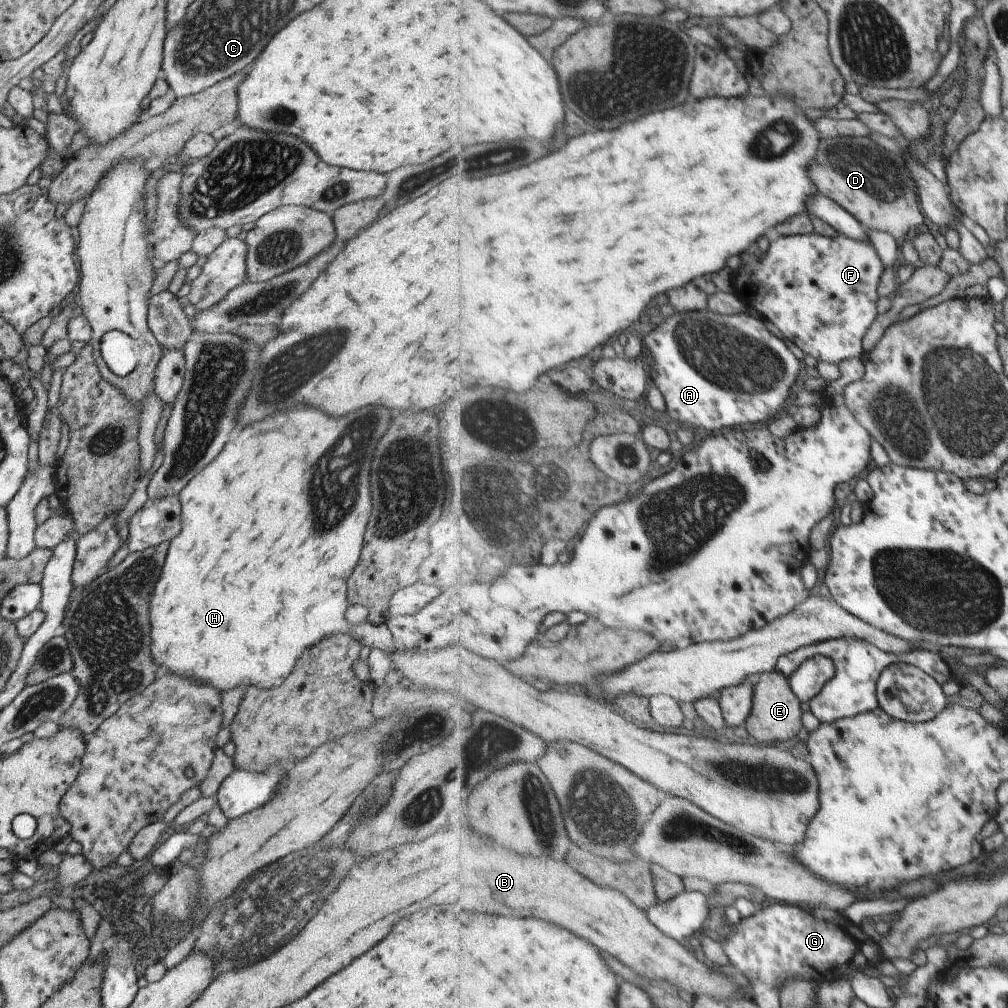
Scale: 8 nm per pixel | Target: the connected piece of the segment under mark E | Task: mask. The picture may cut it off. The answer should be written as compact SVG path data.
M777 670L758 676L755 685L754 709L747 721L747 729L751 736L760 743L771 742L772 739L786 741L802 737L805 734L804 704L792 689L791 678Z

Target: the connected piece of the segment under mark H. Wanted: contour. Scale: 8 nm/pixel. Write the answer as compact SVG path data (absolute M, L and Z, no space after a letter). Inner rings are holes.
M368 406L368 408L366 408L366 410L360 410L360 412L356 412L356 414L352 414L352 416L348 416L348 418L338 418L338 420L332 420L332 418L328 418L328 416L326 416L326 414L324 414L324 412L320 412L320 410L310 410L310 408L294 408L294 410L288 410L288 412L282 412L282 414L278 414L278 416L274 416L274 418L270 418L270 420L266 420L266 422L262 422L262 424L254 424L254 426L250 426L250 428L244 428L244 430L242 430L242 432L240 432L240 434L238 434L238 438L232 438L232 440L230 440L230 442L228 442L228 444L226 444L226 446L224 446L224 450L222 450L222 452L220 452L220 454L218 454L218 456L216 456L216 460L212 460L212 464L208 464L208 466L207 466L207 467L204 467L204 468L203 468L203 469L202 469L202 472L199 472L199 473L198 473L198 474L197 474L197 475L196 475L196 476L195 476L195 477L194 477L194 478L193 478L193 479L192 479L192 480L191 480L191 481L190 481L190 482L188 482L188 484L186 484L186 486L184 486L184 488L183 488L183 489L182 489L182 490L181 490L181 491L180 491L180 492L179 492L179 501L180 501L180 504L181 504L181 529L180 529L180 532L179 532L179 533L178 533L178 534L177 534L177 535L176 535L176 536L175 536L175 537L174 537L174 538L173 538L173 539L172 539L172 540L171 540L171 541L169 541L169 549L168 549L168 550L167 550L167 555L166 555L166 558L165 558L165 563L164 563L164 564L163 564L163 567L162 567L162 568L161 568L161 572L162 572L162 574L160 574L160 580L158 580L158 582L156 582L156 588L154 588L154 590L152 590L152 596L150 596L150 606L148 606L148 608L150 608L150 612L148 612L148 618L150 618L150 628L152 628L152 630L150 630L150 638L152 638L152 648L150 648L150 650L152 650L152 658L154 658L154 662L156 662L156 664L158 664L158 666L166 666L166 668L168 668L168 670L170 670L170 672L172 672L172 674L176 674L176 676L184 676L184 678L190 678L190 680L191 680L191 681L193 681L193 682L194 682L194 683L200 683L200 684L201 684L201 685L208 685L208 686L209 686L209 687L214 687L214 688L215 688L215 689L217 689L217 690L218 690L218 691L219 691L219 692L220 692L220 694L221 694L221 693L223 693L223 692L224 692L224 691L231 691L231 690L232 690L232 689L235 689L235 688L236 688L236 687L243 687L243 688L244 688L244 690L247 690L247 689L248 689L248 688L249 688L249 687L258 687L258 688L259 688L259 689L266 689L266 690L271 690L271 691L274 691L274 690L276 690L276 688L277 688L277 686L280 686L280 685L281 685L281 684L282 684L282 683L283 683L283 682L284 682L284 680L286 680L286 678L288 678L288 676L290 676L290 673L291 673L291 672L292 672L292 671L293 671L293 670L294 670L294 669L295 669L295 666L296 666L296 665L297 665L297 664L298 664L298 663L299 663L299 660L300 660L300 657L301 657L301 656L302 656L302 655L303 655L303 654L304 654L304 653L305 653L305 652L306 652L306 651L307 651L307 650L308 650L308 649L309 649L309 648L312 648L312 647L315 647L315 646L316 646L316 645L317 645L317 644L318 644L318 643L322 643L322 642L323 642L323 640L324 640L324 639L327 639L327 638L330 638L330 637L331 637L331 636L334 636L334 635L335 635L335 634L338 634L338 633L342 633L342 634L347 634L347 635L348 635L348 634L349 634L349 633L350 633L350 634L352 634L352 632L353 632L353 630L358 630L358 624L353 624L353 623L351 623L351 622L349 622L349 621L348 621L348 620L347 620L347 619L346 619L346 618L345 618L345 617L344 617L344 612L346 612L346 609L347 609L347 608L348 608L348 606L349 606L349 604L348 604L348 599L347 599L347 596L348 596L348 585L347 585L347 580L348 580L348 579L349 579L349 578L350 578L350 575L351 575L351 574L352 574L352 572L354 572L354 571L355 571L355 568L356 568L356 564L358 564L358 563L359 563L359 560L360 560L360 557L361 557L361 552L362 552L362 549L363 549L363 546L364 546L364 532L366 532L366 527L367 527L367 524L368 524L368 518L370 518L370 508L372 508L372 500L370 500L370 488L368 488L368 484L370 484L370 474L368 474L368 472L370 472L370 464L372 464L372 448L376 448L376 440L380 440L380 436L382 436L382 434L384 434L384 432L386 432L386 428L388 428L388 424L390 424L390 418L392 418L392 414L390 414L390 412L388 412L388 410L386 410L386 408L384 408L384 406ZM336 440L340 440L340 442L338 442L338 452L340 452L340 456L344 456L344 458L346 458L346 460L336 460Z

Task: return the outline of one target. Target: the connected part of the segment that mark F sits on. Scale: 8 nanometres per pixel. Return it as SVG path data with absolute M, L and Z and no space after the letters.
M820 234L808 235L788 235L779 236L774 235L774 241L771 243L771 248L766 254L758 254L755 248L744 255L742 254L743 264L740 266L738 272L738 288L734 290L740 297L747 300L747 304L755 309L766 320L773 321L775 325L781 330L783 336L793 341L803 352L807 355L816 357L819 361L830 362L841 365L845 360L851 358L865 358L867 353L864 350L864 338L868 334L868 330L872 328L872 324L878 318L878 300L881 294L879 288L887 268L884 268L884 260L880 256L880 252L876 250L876 246L871 244L870 241L860 242L854 240L846 235L840 234L837 238L828 238L827 236L820 236Z

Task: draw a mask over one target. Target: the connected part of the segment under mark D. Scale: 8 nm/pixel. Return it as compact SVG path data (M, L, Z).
M834 137L824 139L819 146L817 161L811 164L809 174L820 193L836 200L850 210L866 228L888 232L899 244L924 229L924 222L929 214L924 210L924 203L919 195L917 180L913 177L905 158L897 152L881 147L870 137Z

